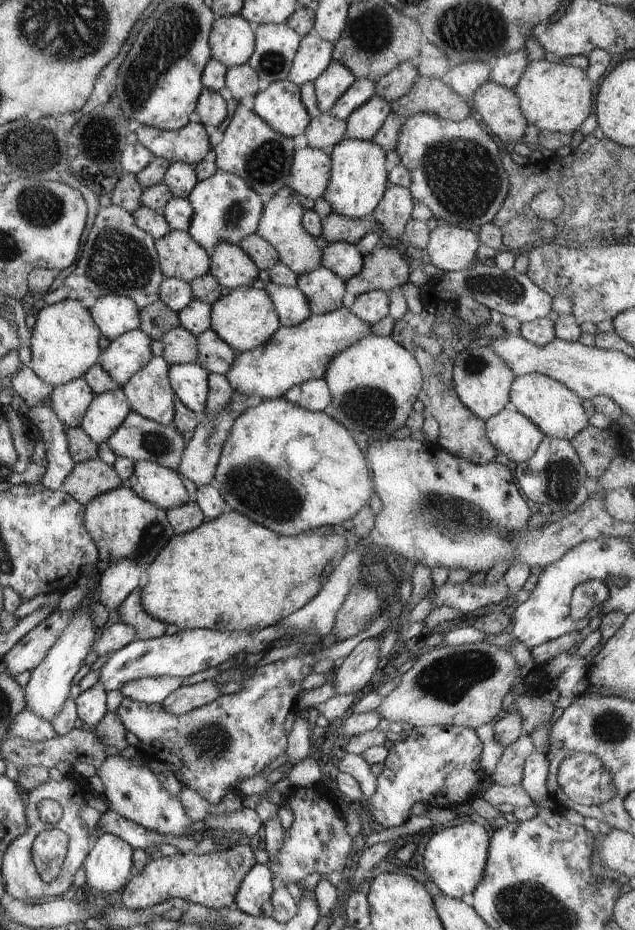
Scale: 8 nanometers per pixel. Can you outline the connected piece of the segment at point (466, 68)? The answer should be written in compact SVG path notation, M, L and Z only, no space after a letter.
M468 61L452 66L445 80L461 97L470 101L479 86L489 80L490 63Z

